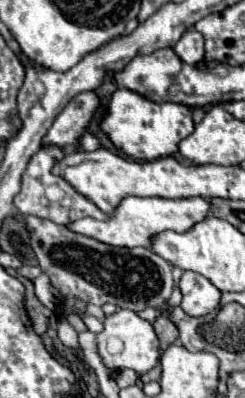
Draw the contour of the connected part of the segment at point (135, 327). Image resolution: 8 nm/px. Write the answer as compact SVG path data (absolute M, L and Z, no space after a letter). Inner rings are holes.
M117 310L113 316L107 316L103 324L103 332L97 336L97 350L107 366L113 366L117 370L133 368L139 374L147 374L159 362L161 350L151 322L143 320L131 310Z

